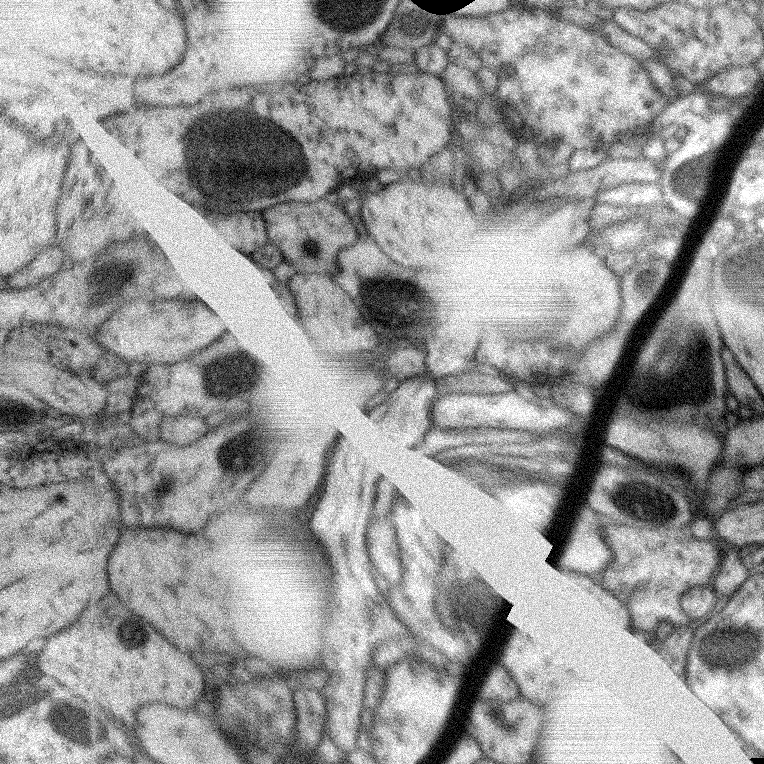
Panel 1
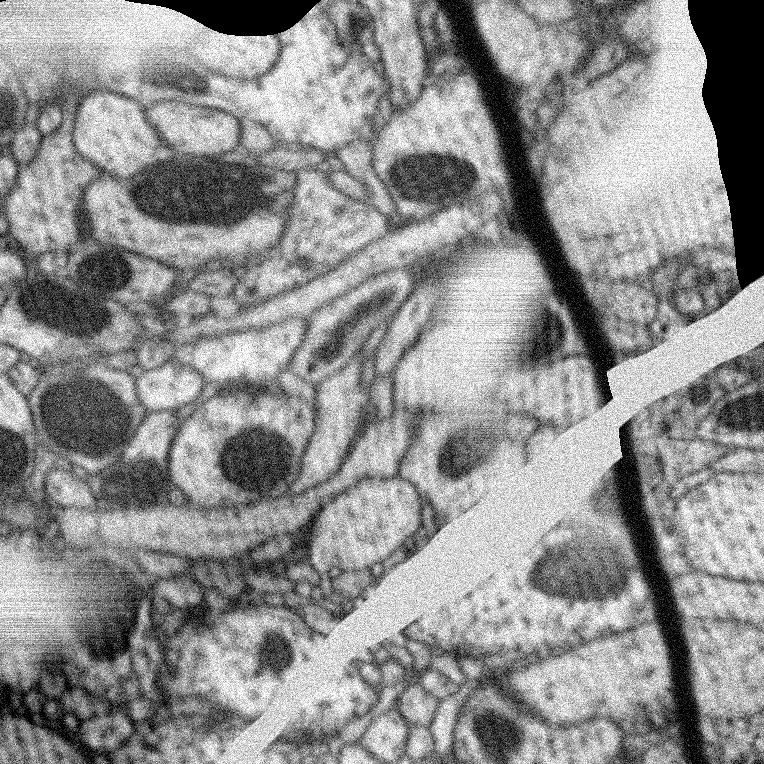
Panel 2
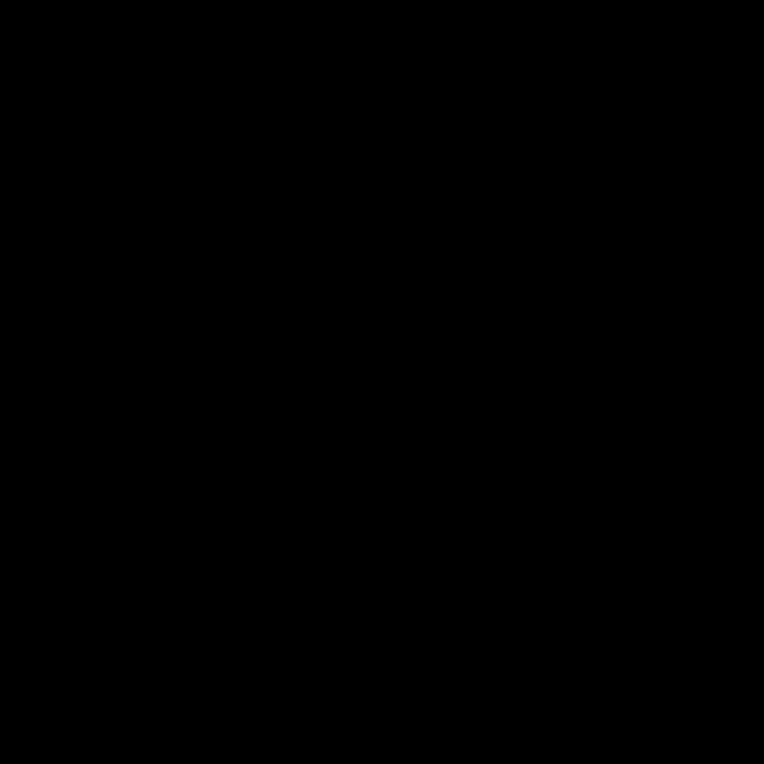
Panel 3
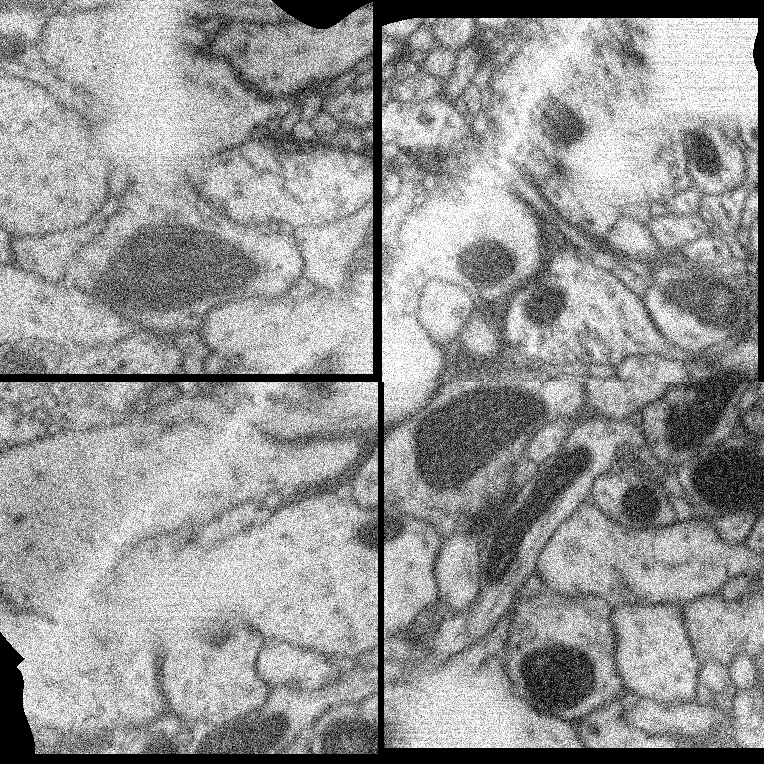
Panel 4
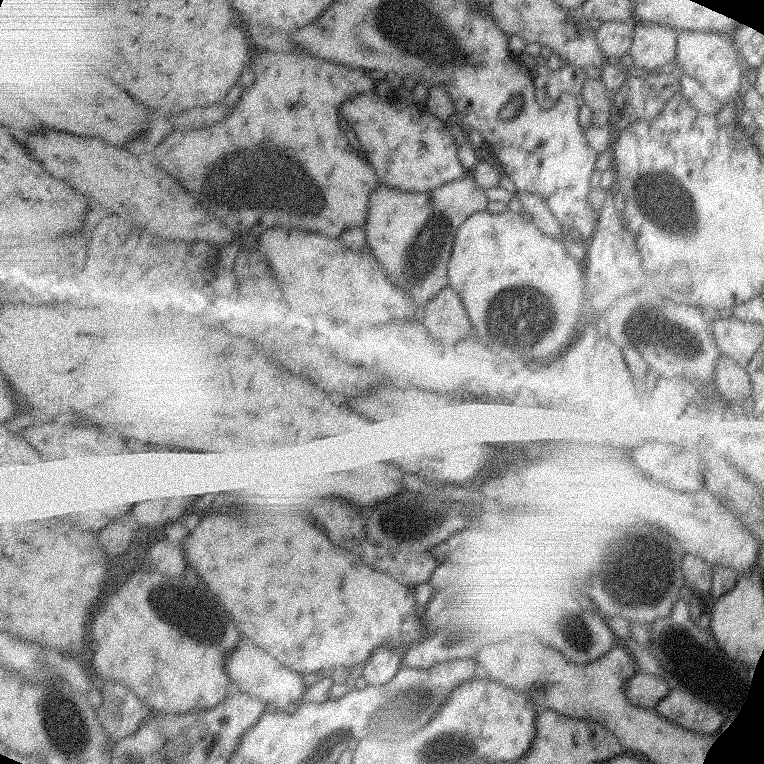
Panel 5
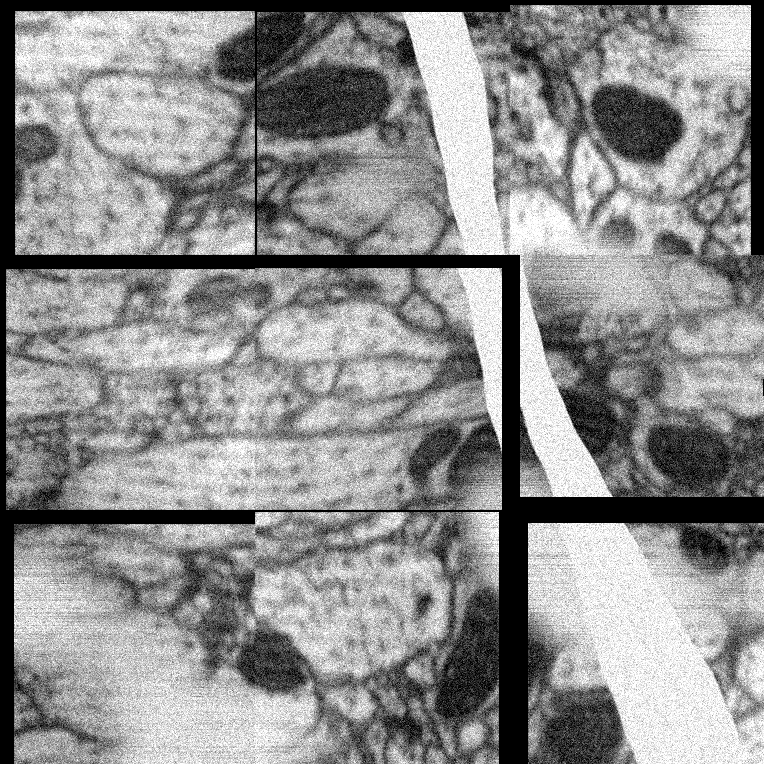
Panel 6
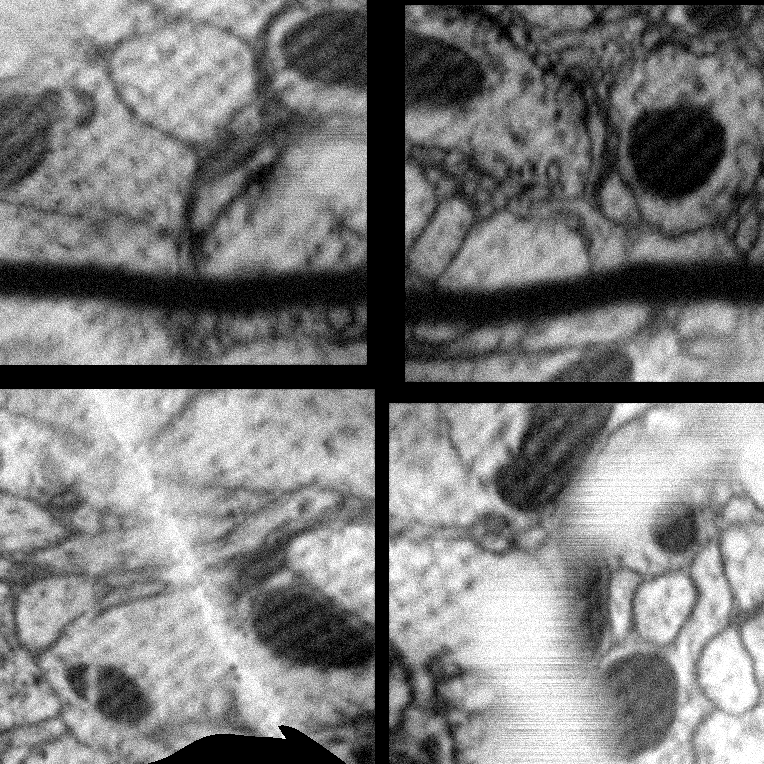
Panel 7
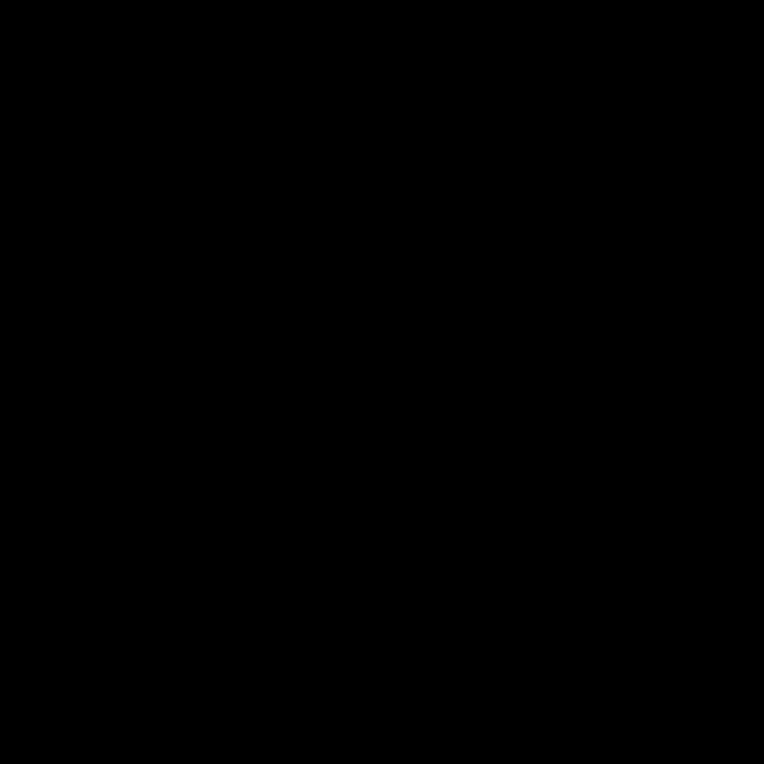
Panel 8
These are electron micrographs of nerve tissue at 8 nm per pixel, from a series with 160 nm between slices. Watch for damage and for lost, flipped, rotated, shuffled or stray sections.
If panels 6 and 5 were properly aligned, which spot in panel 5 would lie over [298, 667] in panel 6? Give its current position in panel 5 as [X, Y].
[256, 645]

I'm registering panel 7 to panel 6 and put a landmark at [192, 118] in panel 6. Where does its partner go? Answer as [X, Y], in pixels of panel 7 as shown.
[180, 65]

